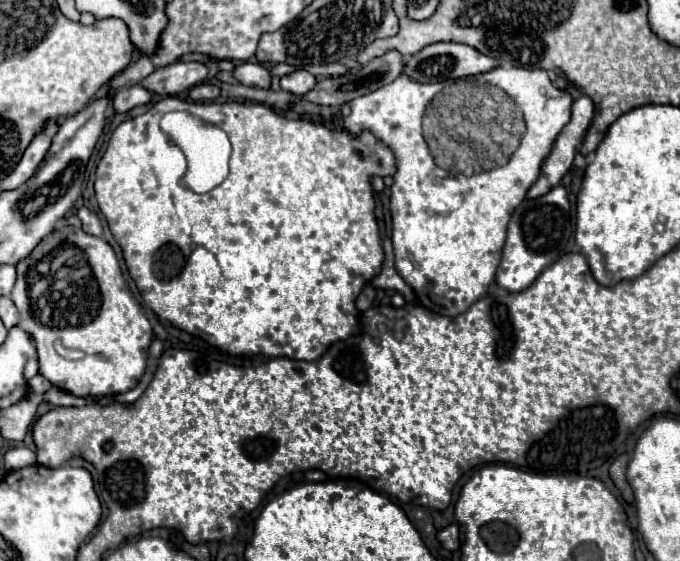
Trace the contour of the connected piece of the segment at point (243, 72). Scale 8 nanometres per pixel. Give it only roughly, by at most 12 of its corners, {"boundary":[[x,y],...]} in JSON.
{"boundary":[[261,63],[237,65],[233,75],[249,87],[269,89],[271,73]]}

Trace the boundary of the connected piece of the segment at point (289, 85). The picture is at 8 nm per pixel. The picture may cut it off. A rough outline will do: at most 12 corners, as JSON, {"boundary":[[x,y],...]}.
{"boundary":[[305,69],[281,77],[281,87],[303,97],[317,85]]}

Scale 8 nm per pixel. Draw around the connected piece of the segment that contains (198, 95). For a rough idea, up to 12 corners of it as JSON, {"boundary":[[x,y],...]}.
{"boundary":[[209,83],[191,87],[193,101],[215,101],[219,87]]}

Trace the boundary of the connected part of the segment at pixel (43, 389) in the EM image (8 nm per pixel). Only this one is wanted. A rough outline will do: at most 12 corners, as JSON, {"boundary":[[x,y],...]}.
{"boundary":[[43,375],[29,379],[29,391],[43,395],[51,389]]}

